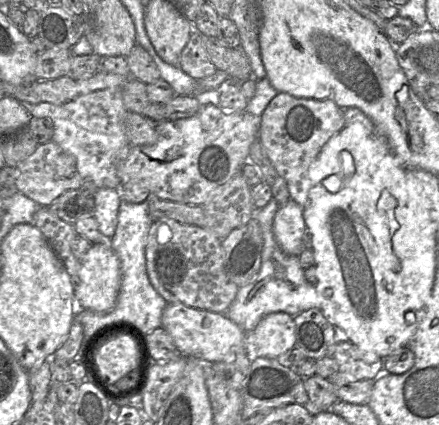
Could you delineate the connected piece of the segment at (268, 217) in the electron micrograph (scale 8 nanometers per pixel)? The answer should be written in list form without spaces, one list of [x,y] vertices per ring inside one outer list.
[[[272,198],[261,209],[256,210],[254,218],[259,222],[263,234],[261,267],[255,279],[248,285],[239,288],[236,298],[226,315],[246,334],[252,332],[263,317],[274,312],[285,312],[293,317],[311,308],[322,309],[322,296],[318,295],[315,285],[310,284],[304,276],[298,256],[287,255],[278,245],[273,222],[279,205]]]

